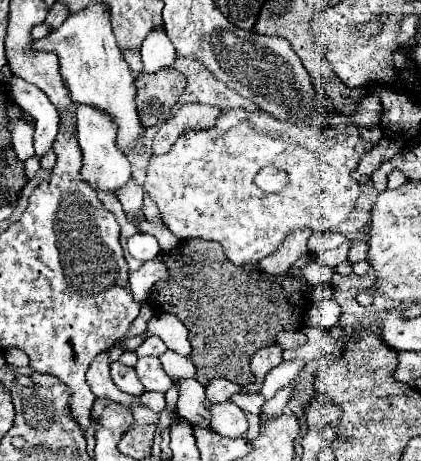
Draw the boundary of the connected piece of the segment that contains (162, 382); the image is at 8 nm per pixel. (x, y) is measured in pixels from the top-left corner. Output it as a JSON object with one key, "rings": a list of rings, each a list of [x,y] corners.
{"rings":[[[141,357],[134,367],[137,377],[144,385],[146,391],[162,391],[166,393],[171,388],[173,381],[164,373],[162,363],[158,357]]]}

